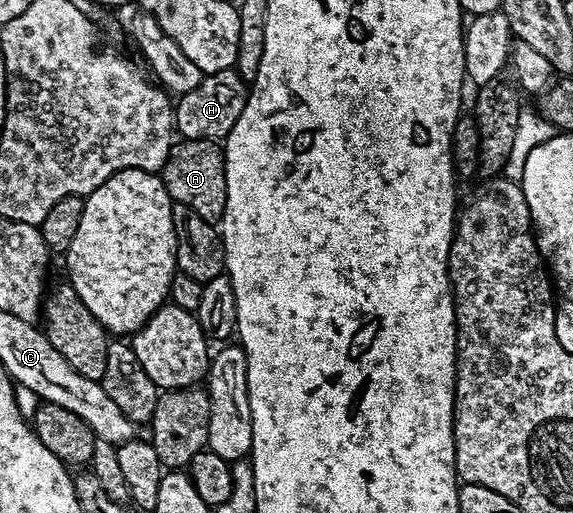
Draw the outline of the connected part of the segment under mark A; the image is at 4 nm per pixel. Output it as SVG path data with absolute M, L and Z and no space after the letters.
M182 139L170 148L170 156L160 172L162 183L174 203L188 205L192 213L200 213L204 221L221 224L228 197L226 184L226 153L212 139Z

